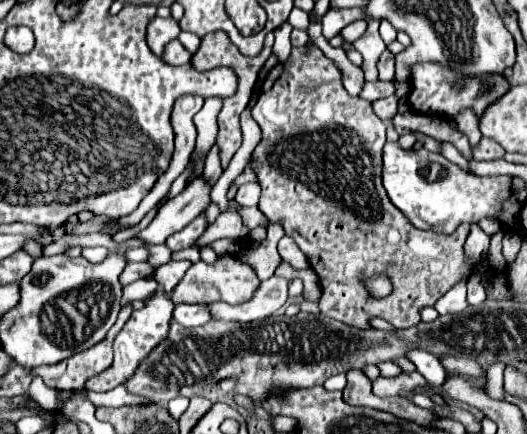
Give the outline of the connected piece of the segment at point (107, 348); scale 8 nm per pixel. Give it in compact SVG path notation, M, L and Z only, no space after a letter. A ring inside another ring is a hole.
M126 304L120 308L118 320L106 334L106 340L102 340L94 348L74 354L72 358L66 358L58 364L34 368L34 376L40 376L48 388L58 388L58 390L84 388L84 382L90 376L112 366L112 340L114 340L116 332L122 328L122 324L130 318L132 310L134 310L132 304Z

